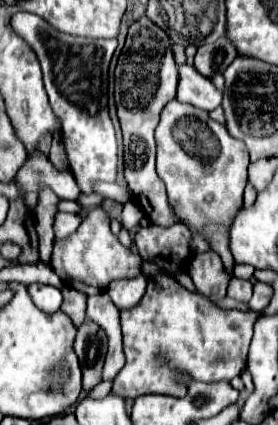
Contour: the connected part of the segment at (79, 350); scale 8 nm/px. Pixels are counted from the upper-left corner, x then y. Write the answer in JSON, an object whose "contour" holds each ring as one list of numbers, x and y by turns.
{"contour":[[94,321,82,323,74,341,76,355,82,365,82,387,90,391,102,381,102,365,106,359,106,333]]}

